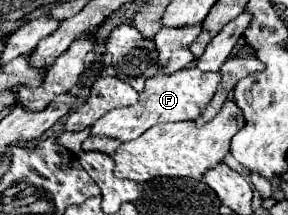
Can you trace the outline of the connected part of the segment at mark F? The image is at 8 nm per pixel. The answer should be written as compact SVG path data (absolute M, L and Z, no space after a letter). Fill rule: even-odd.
M188 68L180 70L172 76L162 76L156 74L148 78L144 92L140 94L138 104L126 106L126 108L114 108L108 114L104 114L100 120L96 120L90 126L92 136L104 136L104 138L116 138L120 142L130 142L142 136L148 128L164 122L184 122L184 120L196 120L212 96L216 94L220 84L220 74L218 72L208 72L200 74L198 68Z

